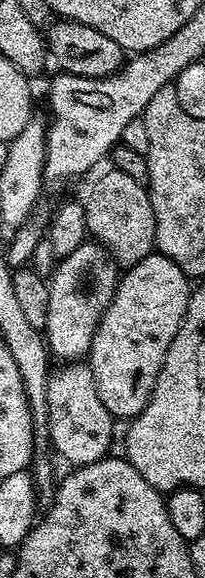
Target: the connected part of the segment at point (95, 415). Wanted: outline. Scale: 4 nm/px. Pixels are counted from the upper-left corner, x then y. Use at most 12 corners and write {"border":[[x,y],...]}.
{"border":[[89,364],[48,379],[53,452],[96,463],[115,444]]}

